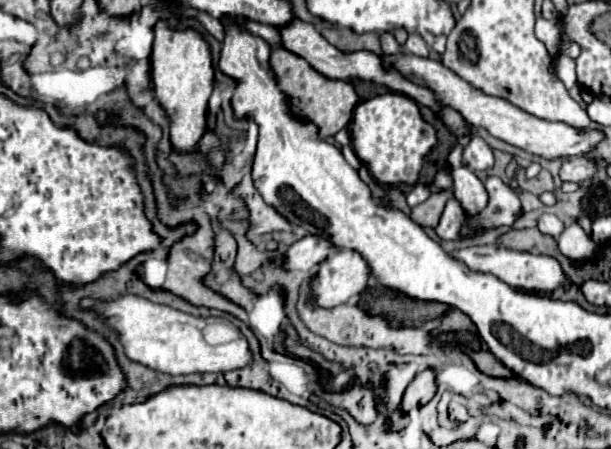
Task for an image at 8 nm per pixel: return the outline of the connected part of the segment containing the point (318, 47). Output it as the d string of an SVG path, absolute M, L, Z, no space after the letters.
M294 19L288 27L280 29L282 33L282 43L284 43L284 49L290 49L292 53L304 57L316 71L320 71L322 75L330 77L330 79L344 79L344 81L372 81L372 83L378 83L378 85L384 85L388 87L390 91L396 91L396 93L402 93L410 99L414 99L416 103L432 109L434 113L440 111L438 107L438 99L434 97L434 93L430 93L430 89L422 87L422 85L416 85L412 81L408 81L402 73L398 73L398 69L386 69L382 65L382 57L376 55L374 51L368 51L368 49L360 49L360 51L350 51L350 53L342 53L340 49L336 49L334 45L330 45L310 23L304 23L304 21L298 21Z

